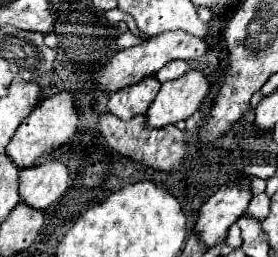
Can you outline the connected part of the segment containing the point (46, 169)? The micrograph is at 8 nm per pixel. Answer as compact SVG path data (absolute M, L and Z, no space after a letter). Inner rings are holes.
M49 159L43 165L21 169L21 199L33 209L47 209L63 197L69 187L69 171L59 159Z

